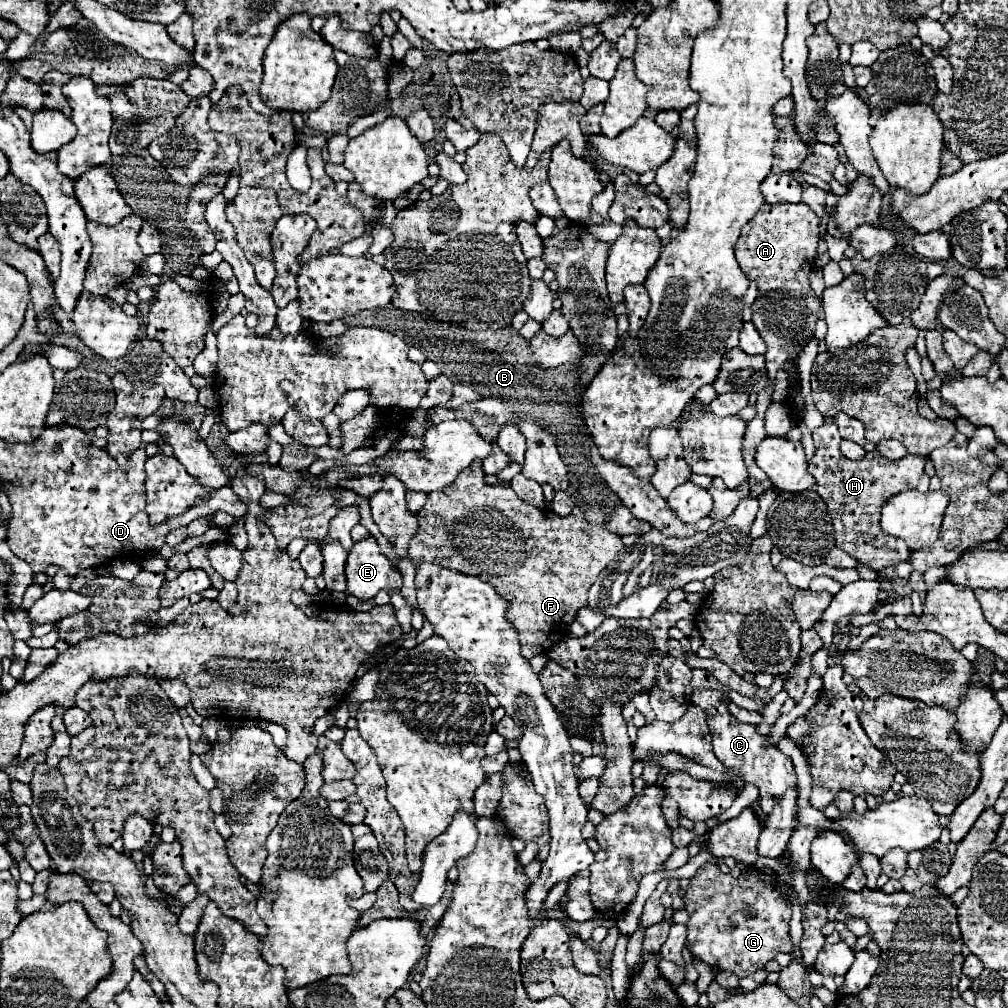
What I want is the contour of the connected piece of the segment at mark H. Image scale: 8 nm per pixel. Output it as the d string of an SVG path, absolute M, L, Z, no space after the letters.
M825 423L823 427L813 431L813 441L815 441L815 457L809 463L809 473L815 477L817 481L817 493L821 495L821 499L827 503L827 509L833 517L833 525L835 525L835 545L841 547L843 551L847 551L851 557L855 557L859 563L869 565L873 571L879 571L883 567L889 565L897 565L901 561L909 559L909 547L905 545L905 541L883 533L883 529L879 527L879 513L877 511L881 505L885 505L885 501L889 497L893 497L895 493L901 493L905 489L915 489L919 483L919 477L923 475L923 465L925 465L925 457L915 457L915 455L907 455L899 461L889 461L885 457L881 457L875 451L869 451L863 459L854 461L847 459L841 455L839 451L839 429L835 423Z

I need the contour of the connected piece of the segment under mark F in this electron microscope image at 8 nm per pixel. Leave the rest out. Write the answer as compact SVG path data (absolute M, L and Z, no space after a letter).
M481 460L473 461L465 473L459 473L453 485L429 493L427 503L417 513L417 519L419 529L409 543L409 557L413 563L437 563L489 581L497 593L509 601L507 619L519 633L523 647L521 655L525 659L549 651L563 639L567 633L565 627L575 621L581 607L587 607L589 587L623 549L621 535L611 533L601 525L587 523L579 507L575 507L567 517L559 517L551 509L539 509L521 501L509 485L487 485Z

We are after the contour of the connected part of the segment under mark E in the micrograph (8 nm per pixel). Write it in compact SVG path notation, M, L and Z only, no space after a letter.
M367 537L351 547L345 565L345 575L345 595L353 595L363 601L373 599L381 589L399 591L403 583L397 565L393 565L381 553L375 537Z

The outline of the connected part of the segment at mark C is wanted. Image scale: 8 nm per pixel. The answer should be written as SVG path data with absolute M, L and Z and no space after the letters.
M703 689L693 691L691 703L701 707L707 713L707 725L713 735L713 751L715 757L721 759L723 765L729 765L731 769L737 769L743 775L743 781L753 783L761 795L759 795L759 805L763 811L769 815L773 805L785 795L789 787L797 787L797 777L791 765L791 759L783 755L777 747L771 747L767 743L767 737L761 737L755 731L755 725L747 725L737 721L729 711L719 711L719 691L713 689Z

